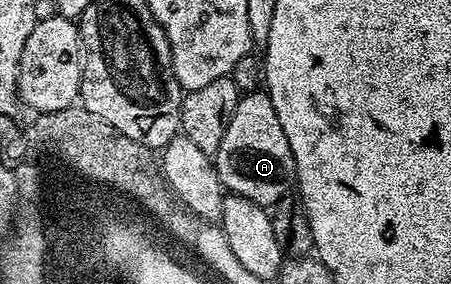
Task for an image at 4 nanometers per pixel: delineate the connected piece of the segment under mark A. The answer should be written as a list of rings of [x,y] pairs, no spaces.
[[[263,89],[246,92],[240,98],[213,158],[219,180],[230,194],[245,197],[264,209],[274,208],[277,201],[292,194],[297,183],[289,137],[285,137],[285,129],[277,121],[277,109]]]

